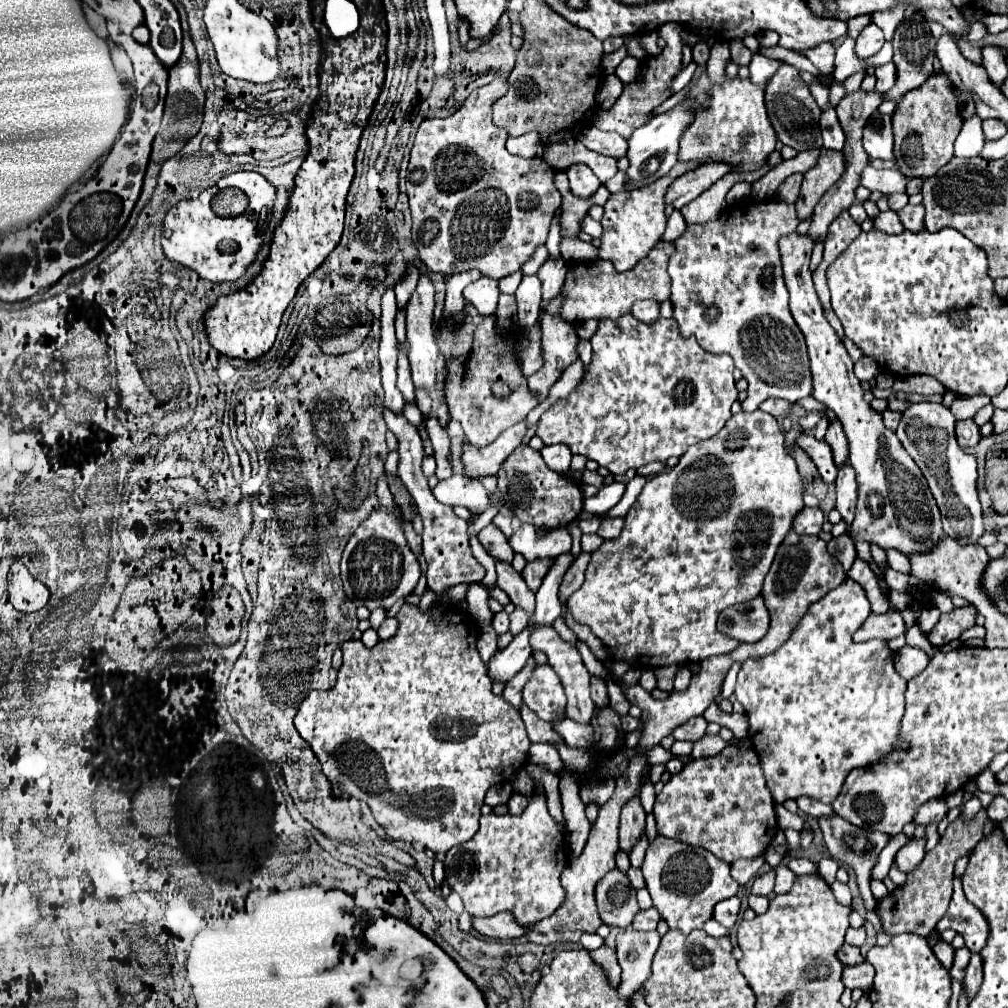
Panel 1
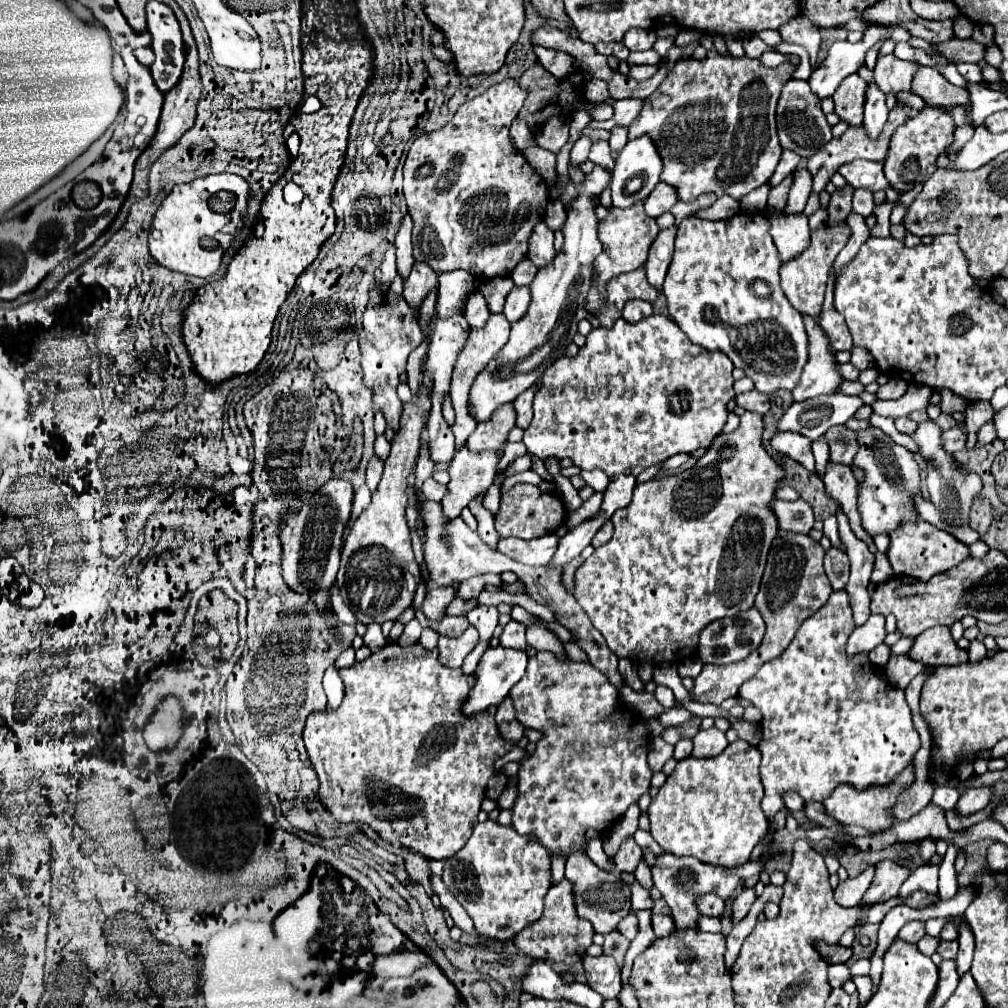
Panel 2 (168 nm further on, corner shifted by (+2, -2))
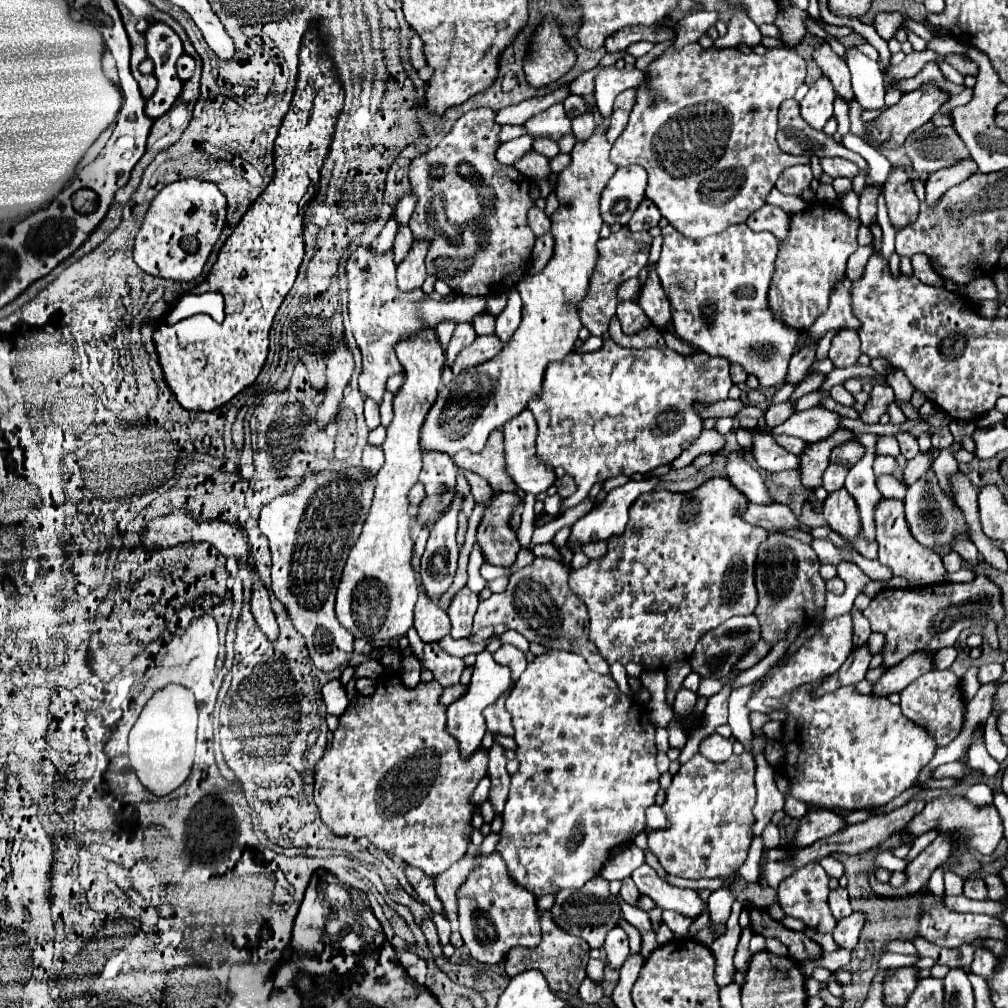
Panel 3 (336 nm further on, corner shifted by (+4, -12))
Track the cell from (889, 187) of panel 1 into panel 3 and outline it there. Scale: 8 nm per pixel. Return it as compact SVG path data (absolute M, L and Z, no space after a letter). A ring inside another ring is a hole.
M820 157L820 165L822 169L832 177L848 177L848 179L854 179L858 175L858 165L848 161L848 159L842 159L842 157Z

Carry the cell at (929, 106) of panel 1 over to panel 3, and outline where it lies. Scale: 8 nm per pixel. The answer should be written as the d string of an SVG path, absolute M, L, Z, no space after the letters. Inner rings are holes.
M894 167L892 175L888 177L884 185L884 197L886 197L886 207L888 207L888 217L890 223L900 229L912 223L918 215L920 201L916 193L912 191L912 181L908 179L906 171L900 167Z

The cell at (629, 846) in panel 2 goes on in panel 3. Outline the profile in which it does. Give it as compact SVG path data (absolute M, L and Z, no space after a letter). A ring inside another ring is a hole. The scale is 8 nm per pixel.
M630 877L622 881L622 889L620 889L620 895L622 895L622 899L624 899L626 903L630 903L630 905L634 905L634 907L638 907L640 891L636 891L636 885L632 883L632 879L630 879Z

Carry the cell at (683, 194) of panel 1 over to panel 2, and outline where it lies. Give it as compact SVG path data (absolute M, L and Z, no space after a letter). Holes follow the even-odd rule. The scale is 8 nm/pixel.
M658 183L656 189L648 195L644 207L650 217L658 217L664 211L670 211L676 203L678 203L678 193L674 193L674 189L670 189L670 185Z

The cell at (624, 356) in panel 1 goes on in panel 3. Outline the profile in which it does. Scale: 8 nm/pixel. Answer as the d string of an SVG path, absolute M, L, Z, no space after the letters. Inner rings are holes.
M606 339L604 345L594 351L594 353L568 353L564 357L564 361L560 363L550 363L546 367L546 373L544 373L544 383L542 383L542 393L540 393L540 399L532 399L528 403L528 409L534 413L536 417L536 423L538 423L538 439L536 439L536 449L538 449L538 457L546 463L550 463L552 467L564 467L566 473L570 473L578 485L576 493L568 499L564 499L564 507L562 509L568 509L580 501L584 501L588 497L588 491L592 489L594 483L598 481L604 481L604 479L610 479L610 477L618 477L618 475L644 475L648 471L654 471L656 467L660 465L666 465L670 461L674 461L676 457L680 457L680 453L702 433L702 419L698 417L696 409L694 409L694 401L702 401L704 405L710 405L714 401L720 401L720 399L726 399L728 397L728 389L732 387L732 379L730 379L730 363L728 359L720 359L720 357L710 357L710 355L704 355L704 353L694 353L690 357L686 355L680 355L668 347L648 347L648 349L624 349L620 347L618 343L614 343L612 339Z

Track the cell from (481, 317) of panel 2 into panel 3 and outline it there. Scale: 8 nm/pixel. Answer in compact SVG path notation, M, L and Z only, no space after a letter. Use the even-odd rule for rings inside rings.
M460 323L460 325L456 327L456 331L454 331L450 343L448 343L448 349L446 349L446 361L448 361L448 365L450 365L450 363L454 361L454 357L456 357L466 345L470 345L474 339L476 339L474 327L472 327L470 323Z

